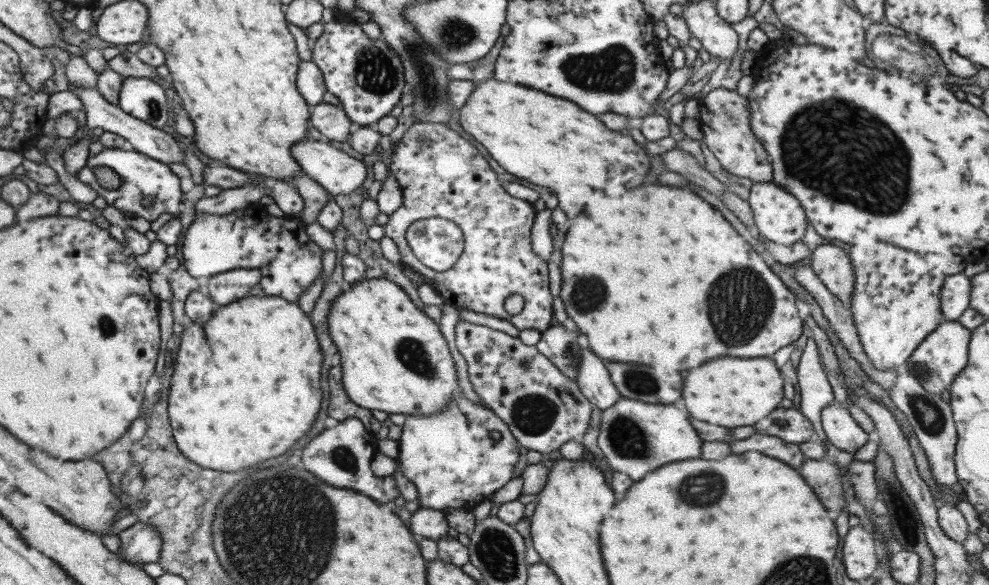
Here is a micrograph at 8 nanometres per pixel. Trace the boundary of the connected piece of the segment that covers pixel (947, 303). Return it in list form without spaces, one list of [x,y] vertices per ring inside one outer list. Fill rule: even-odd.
[[[964,273],[948,275],[941,292],[942,315],[945,321],[959,321],[970,308],[971,282]]]

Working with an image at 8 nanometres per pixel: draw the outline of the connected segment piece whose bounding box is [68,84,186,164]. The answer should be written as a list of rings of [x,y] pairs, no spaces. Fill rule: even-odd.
[[[70,84],[68,90],[76,93],[76,95],[80,97],[80,101],[84,103],[88,128],[94,129],[100,127],[105,131],[119,134],[122,138],[125,138],[128,147],[134,148],[134,150],[154,160],[162,161],[164,164],[171,162],[180,162],[180,164],[184,164],[184,152],[186,150],[180,148],[178,141],[176,141],[176,137],[173,137],[171,133],[166,133],[166,129],[156,128],[146,121],[137,119],[127,112],[124,112],[118,105],[110,104],[110,102],[98,92],[97,87],[82,88]]]

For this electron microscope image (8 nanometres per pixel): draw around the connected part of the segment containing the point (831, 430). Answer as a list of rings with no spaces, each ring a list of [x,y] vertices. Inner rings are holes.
[[[832,402],[822,410],[820,417],[820,435],[829,445],[853,454],[868,442],[869,434],[855,422],[848,406]]]

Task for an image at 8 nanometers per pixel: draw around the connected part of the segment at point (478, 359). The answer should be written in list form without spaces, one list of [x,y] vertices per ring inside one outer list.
[[[459,320],[455,328],[455,343],[458,352],[466,359],[469,380],[475,392],[483,400],[483,404],[508,426],[522,446],[548,454],[559,450],[568,440],[582,438],[586,429],[591,426],[592,410],[595,406],[582,394],[577,382],[562,374],[535,346],[526,346],[519,337],[464,320]]]

